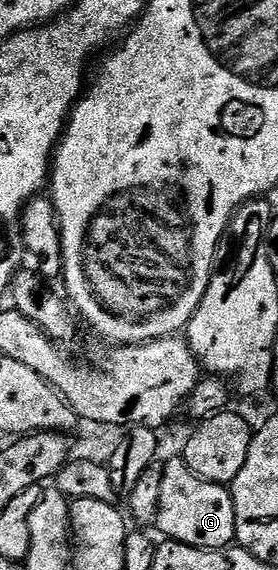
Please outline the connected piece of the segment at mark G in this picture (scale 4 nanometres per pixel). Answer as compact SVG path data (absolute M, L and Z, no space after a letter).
M179 456L169 459L168 462L164 461L162 468L161 500L153 523L154 529L159 529L164 534L162 537L172 542L189 544L193 548L201 548L202 550L226 551L235 542L235 509L230 489L218 482L210 482L197 477Z

